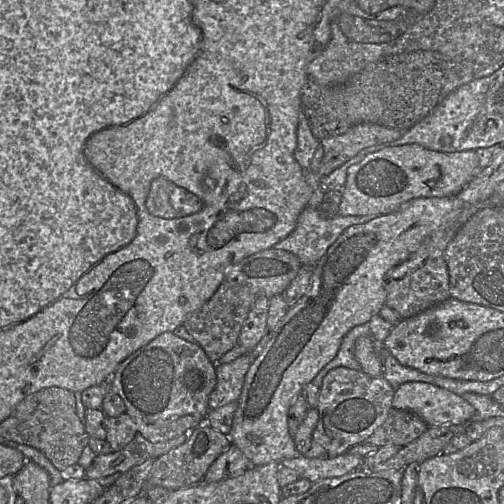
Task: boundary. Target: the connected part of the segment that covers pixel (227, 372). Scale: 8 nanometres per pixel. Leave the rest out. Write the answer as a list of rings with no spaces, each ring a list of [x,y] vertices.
[[[245,354],[230,363],[216,365],[217,383],[209,395],[209,410],[238,401],[246,373],[253,360],[251,354]]]

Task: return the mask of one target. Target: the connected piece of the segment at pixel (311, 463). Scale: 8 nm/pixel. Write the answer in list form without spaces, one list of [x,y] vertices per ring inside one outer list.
[[[349,451],[326,458],[308,458],[298,455],[280,462],[281,466],[290,468],[298,473],[300,478],[305,478],[312,483],[326,478],[344,476],[354,470],[361,469],[364,458]]]

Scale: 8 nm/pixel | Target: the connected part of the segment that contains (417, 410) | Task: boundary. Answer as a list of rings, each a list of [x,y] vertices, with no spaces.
[[[406,382],[400,385],[395,390],[392,408],[418,415],[428,427],[467,425],[476,414],[474,407],[461,396],[426,382]]]

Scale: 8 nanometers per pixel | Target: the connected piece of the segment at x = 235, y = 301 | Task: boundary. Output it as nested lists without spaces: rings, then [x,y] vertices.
[[[270,248],[248,256],[232,265],[213,296],[198,310],[187,316],[182,326],[216,363],[225,353],[238,345],[238,339],[253,303],[260,297],[283,294],[297,276],[302,263],[291,252]]]

